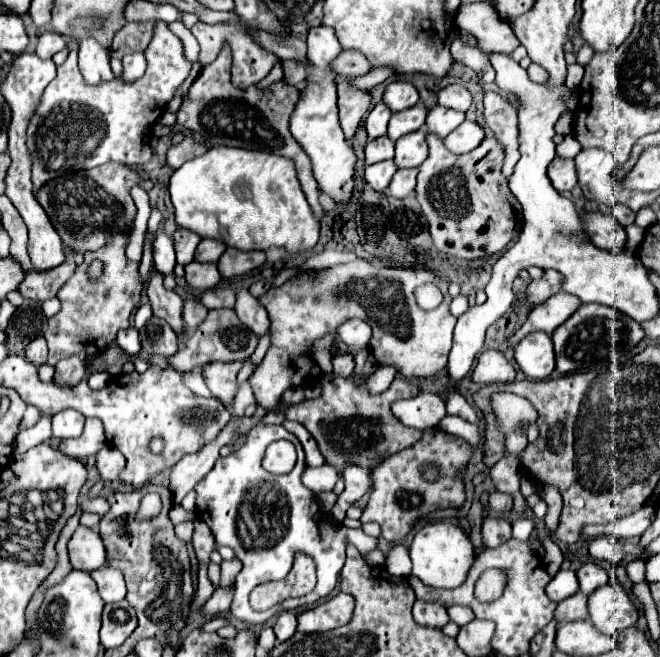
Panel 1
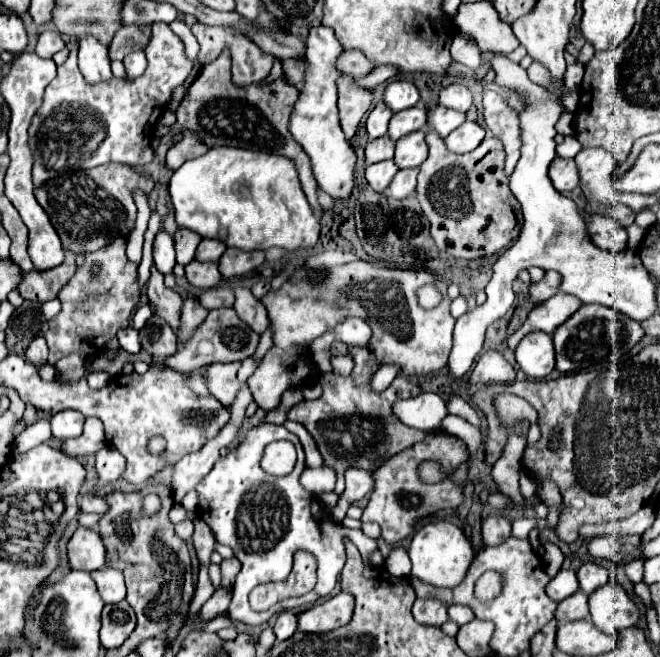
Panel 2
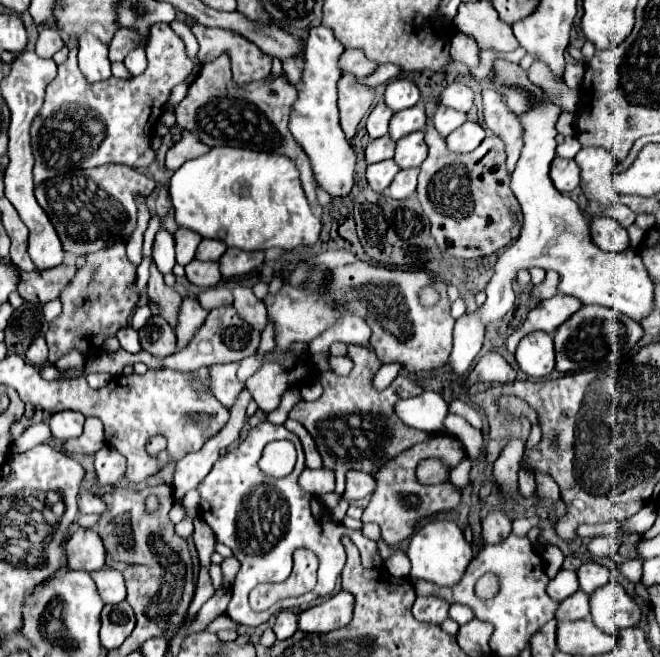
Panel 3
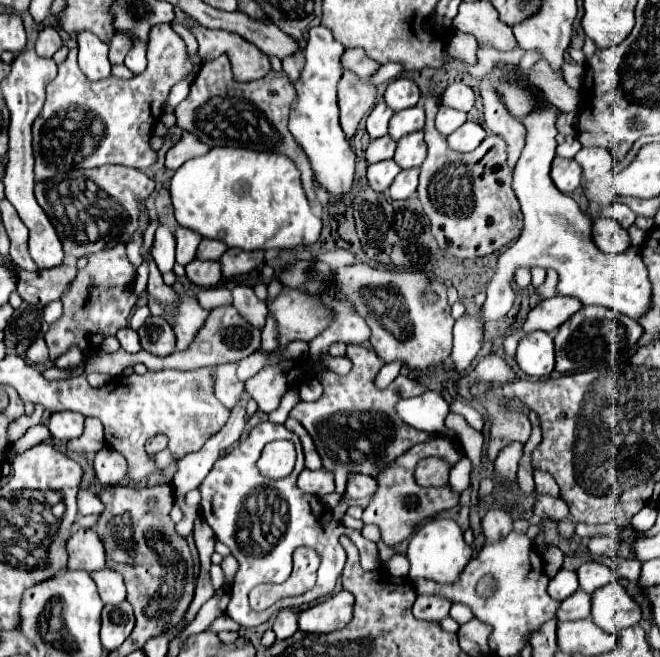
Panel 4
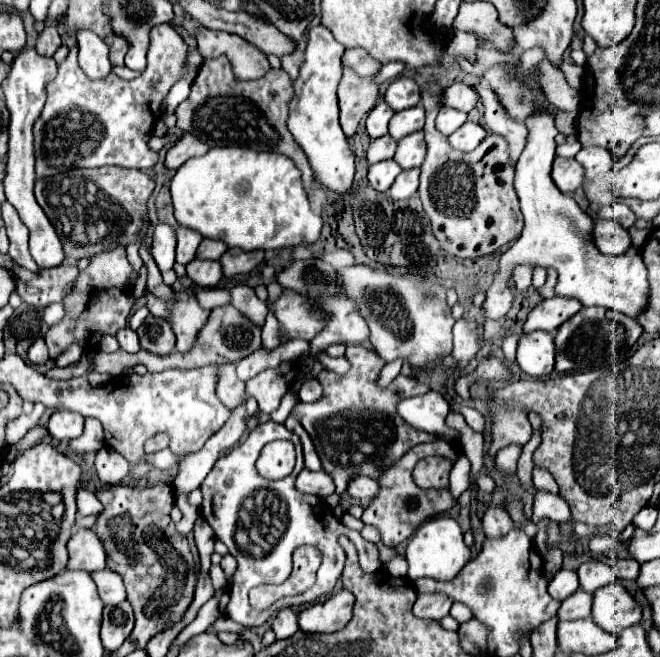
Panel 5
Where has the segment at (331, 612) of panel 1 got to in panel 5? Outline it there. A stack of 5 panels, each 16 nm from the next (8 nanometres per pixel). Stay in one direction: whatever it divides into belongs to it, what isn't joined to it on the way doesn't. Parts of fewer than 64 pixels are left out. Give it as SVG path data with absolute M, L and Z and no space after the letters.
M348 590L332 594L328 600L318 602L298 614L302 632L336 632L352 618L354 596Z

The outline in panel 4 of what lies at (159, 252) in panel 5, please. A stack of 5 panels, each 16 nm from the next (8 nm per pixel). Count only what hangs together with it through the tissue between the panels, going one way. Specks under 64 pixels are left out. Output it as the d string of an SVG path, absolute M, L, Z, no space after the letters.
M164 224L158 226L156 230L156 236L154 236L154 246L152 246L152 258L158 266L158 270L164 274L164 272L170 272L172 266L174 266L174 246L176 246L176 238L174 238L174 232L170 232Z

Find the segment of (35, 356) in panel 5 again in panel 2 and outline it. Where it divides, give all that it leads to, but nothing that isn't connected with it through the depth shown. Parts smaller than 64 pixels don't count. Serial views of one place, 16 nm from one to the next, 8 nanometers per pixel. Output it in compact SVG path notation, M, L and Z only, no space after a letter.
M40 336L32 340L30 346L26 348L26 360L32 362L34 366L42 366L46 364L46 358L48 358L48 346L46 346L46 340Z

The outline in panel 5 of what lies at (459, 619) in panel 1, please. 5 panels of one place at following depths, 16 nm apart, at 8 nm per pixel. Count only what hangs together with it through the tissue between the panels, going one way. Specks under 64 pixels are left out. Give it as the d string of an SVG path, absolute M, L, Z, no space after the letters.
M454 602L452 608L450 608L450 616L452 616L454 620L458 620L460 624L464 624L464 622L468 622L468 620L472 618L472 612L470 612L468 606L464 606L464 604L460 604L460 602Z

